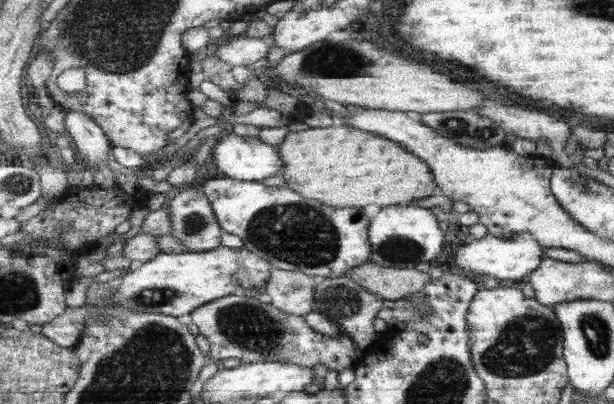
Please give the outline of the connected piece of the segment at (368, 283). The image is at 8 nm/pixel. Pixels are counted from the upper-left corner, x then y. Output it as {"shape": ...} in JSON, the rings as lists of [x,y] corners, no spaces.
{"shape":[[[370,262],[349,271],[349,277],[384,300],[396,303],[409,295],[424,291],[430,275],[418,269],[384,267]]]}

